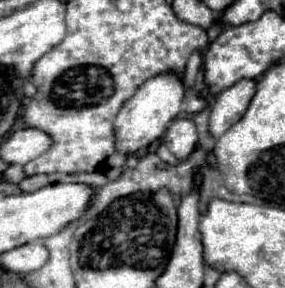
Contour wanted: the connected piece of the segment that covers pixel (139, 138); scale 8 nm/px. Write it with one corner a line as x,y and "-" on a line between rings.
159,73
137,87
133,97
129,97
115,117
115,137
119,153
135,153
141,147
151,145
159,139
169,123
179,115
185,97
185,85
177,73

